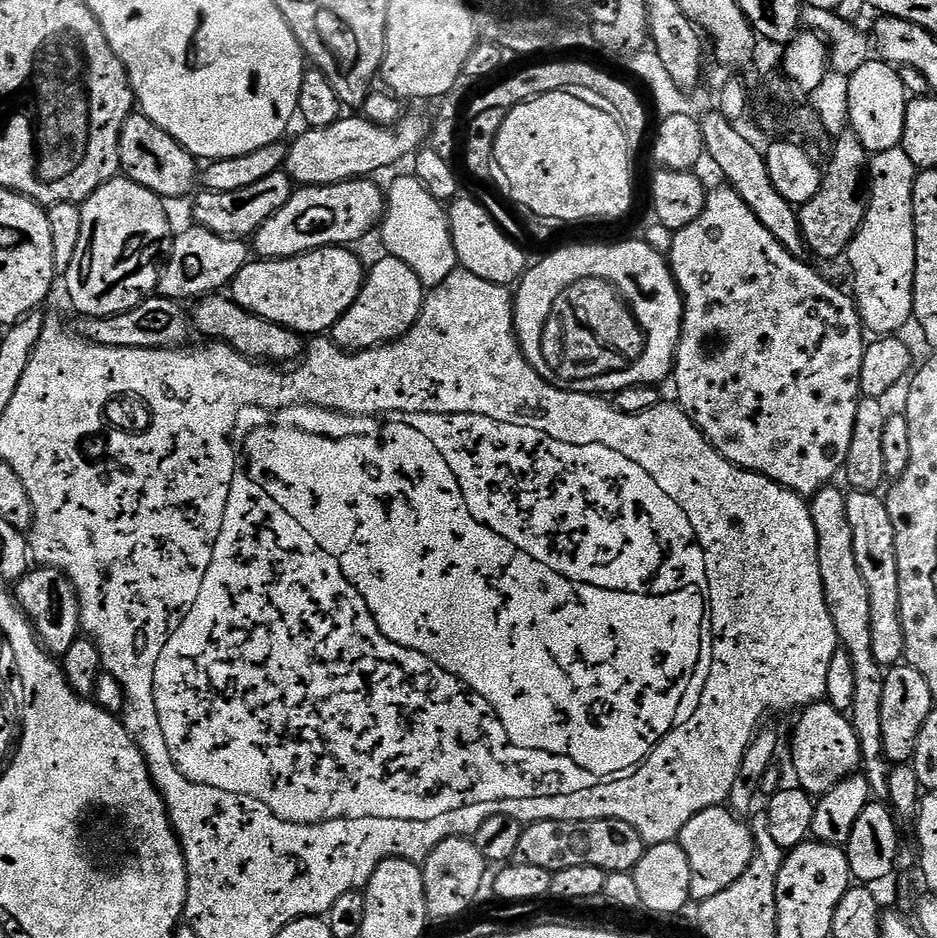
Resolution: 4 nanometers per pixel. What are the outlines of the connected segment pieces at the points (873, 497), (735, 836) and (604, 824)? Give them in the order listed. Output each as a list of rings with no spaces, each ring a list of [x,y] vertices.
[[[849,491],[847,497],[846,518],[850,518],[850,530],[854,530],[854,558],[858,558],[858,570],[862,570],[866,590],[870,590],[870,639],[874,642],[874,658],[878,658],[881,666],[896,666],[904,660],[904,631],[900,625],[894,522],[890,522],[890,510],[883,495]]]
[[[724,806],[707,808],[694,814],[694,818],[690,818],[686,826],[682,826],[678,842],[682,850],[686,850],[686,858],[690,858],[690,894],[696,902],[713,898],[714,895],[721,894],[722,890],[733,886],[746,873],[755,856],[755,838],[752,837],[751,827]]]
[[[543,820],[525,827],[518,842],[516,856],[530,866],[542,866],[542,870],[554,873],[558,870],[570,870],[570,866],[598,866],[603,872],[631,872],[638,866],[645,850],[645,843],[638,830],[626,822],[617,820]]]

